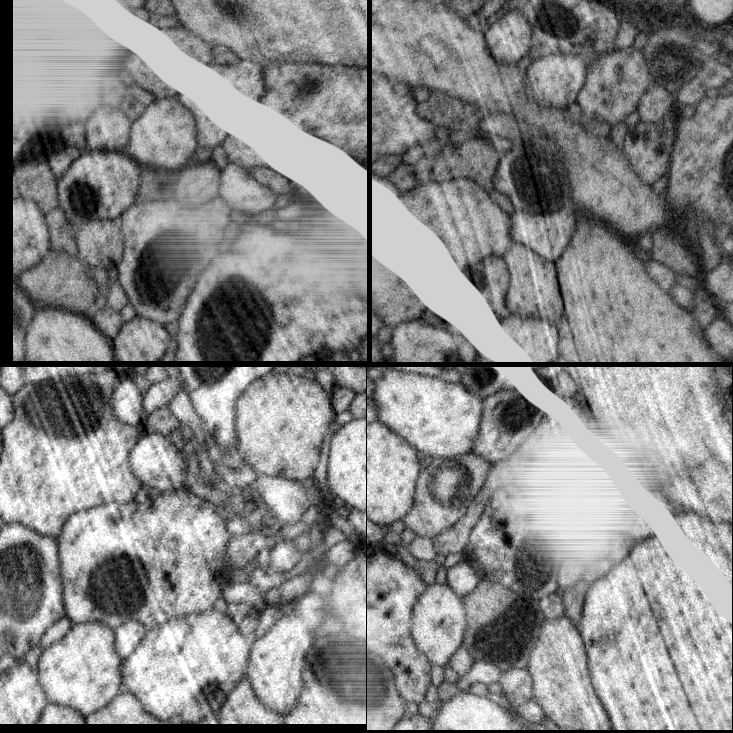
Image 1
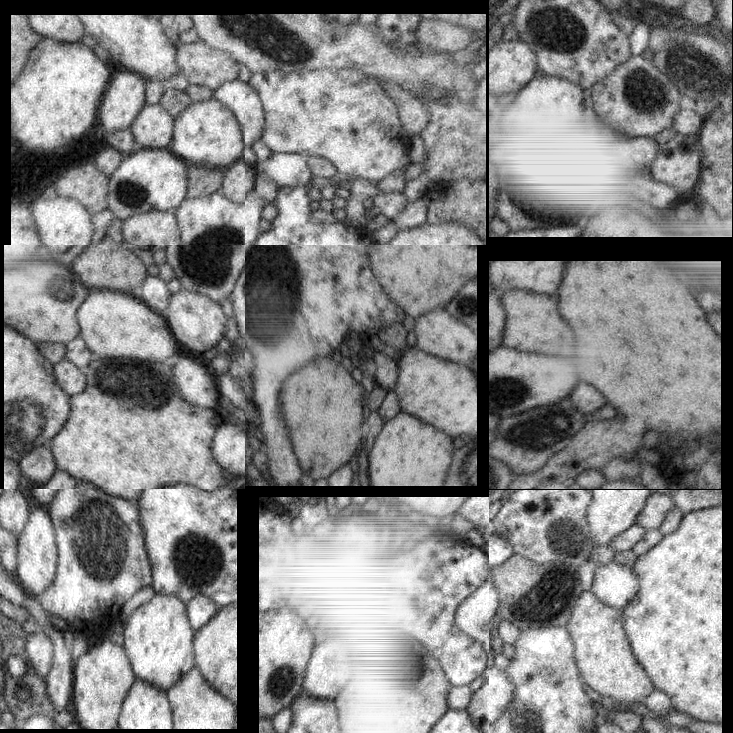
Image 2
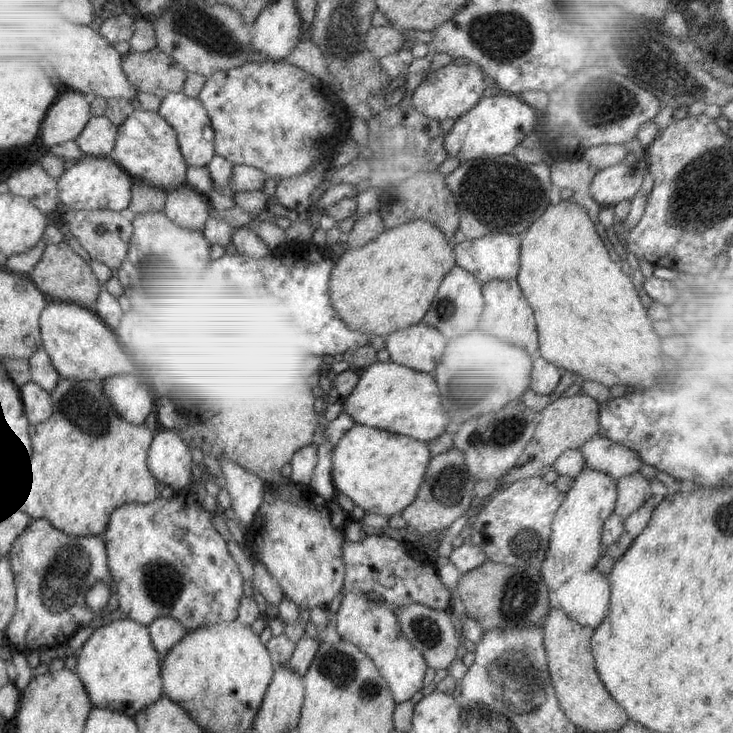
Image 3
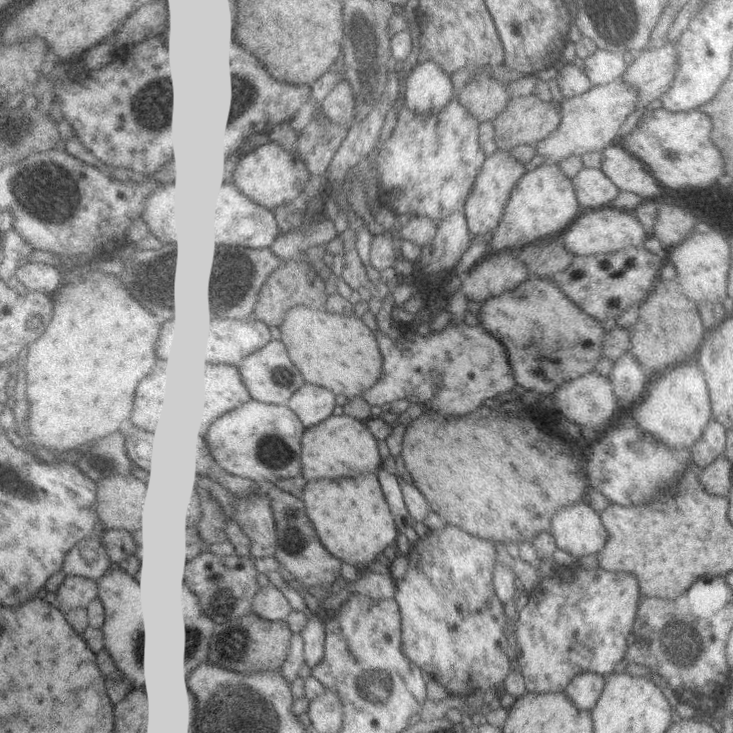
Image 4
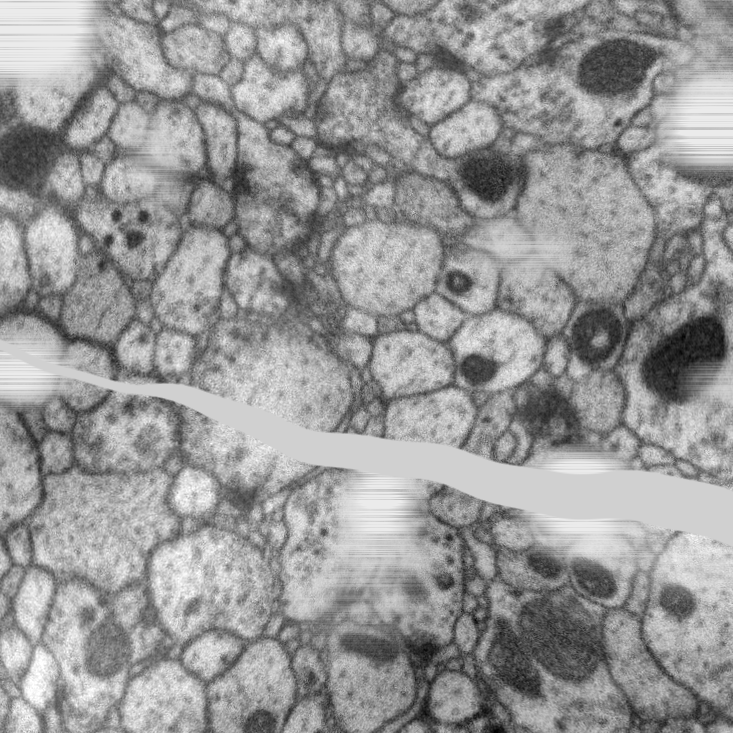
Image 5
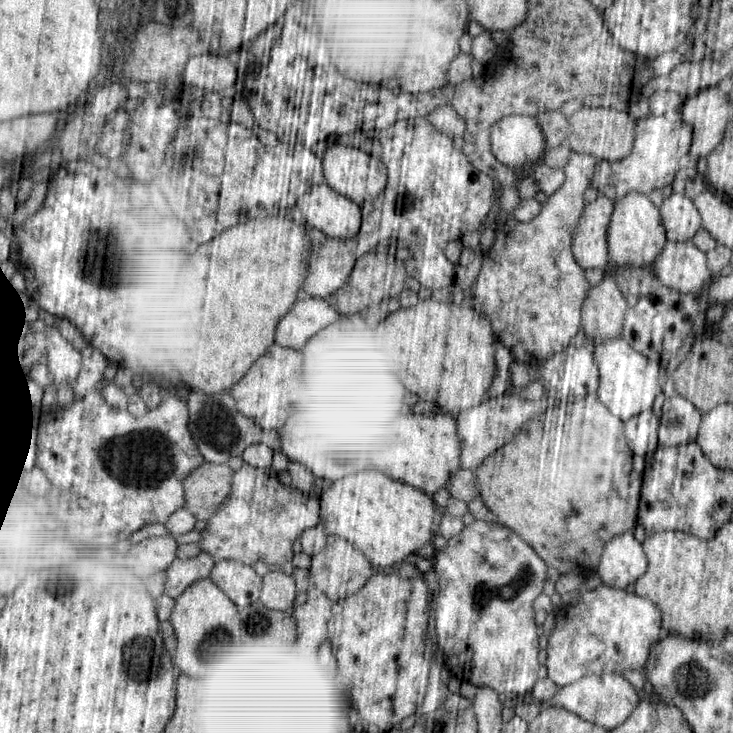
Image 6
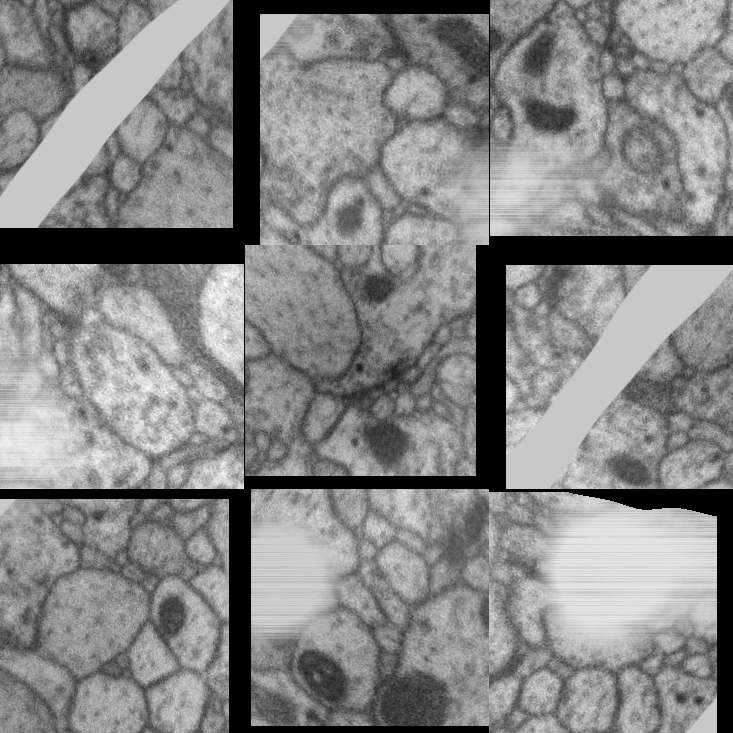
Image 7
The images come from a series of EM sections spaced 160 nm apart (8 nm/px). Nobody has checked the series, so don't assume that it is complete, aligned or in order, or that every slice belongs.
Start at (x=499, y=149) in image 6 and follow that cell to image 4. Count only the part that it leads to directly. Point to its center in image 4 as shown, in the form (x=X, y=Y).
(x=426, y=88)

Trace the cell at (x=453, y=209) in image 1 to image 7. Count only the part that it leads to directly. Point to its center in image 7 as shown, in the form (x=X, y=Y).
(x=90, y=616)

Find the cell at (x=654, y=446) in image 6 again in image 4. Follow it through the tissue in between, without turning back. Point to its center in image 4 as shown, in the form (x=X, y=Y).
(x=588, y=403)

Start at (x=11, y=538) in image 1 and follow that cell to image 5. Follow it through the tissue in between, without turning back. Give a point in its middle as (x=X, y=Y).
(x=97, y=644)

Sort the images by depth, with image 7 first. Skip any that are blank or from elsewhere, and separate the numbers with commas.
7, 6, 5, 4, 3, 2, 1

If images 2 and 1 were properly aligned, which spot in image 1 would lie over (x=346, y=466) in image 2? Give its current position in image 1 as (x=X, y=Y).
(x=304, y=470)

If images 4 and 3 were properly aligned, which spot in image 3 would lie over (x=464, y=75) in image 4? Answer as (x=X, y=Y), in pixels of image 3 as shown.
(x=228, y=33)

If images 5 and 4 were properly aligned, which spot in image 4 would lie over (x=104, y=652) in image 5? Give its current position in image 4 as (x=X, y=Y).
(x=673, y=655)

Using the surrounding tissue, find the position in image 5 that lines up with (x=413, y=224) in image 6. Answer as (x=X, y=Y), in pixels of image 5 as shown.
(x=386, y=151)

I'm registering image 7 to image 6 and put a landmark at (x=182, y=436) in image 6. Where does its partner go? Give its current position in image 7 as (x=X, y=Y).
(x=350, y=429)

